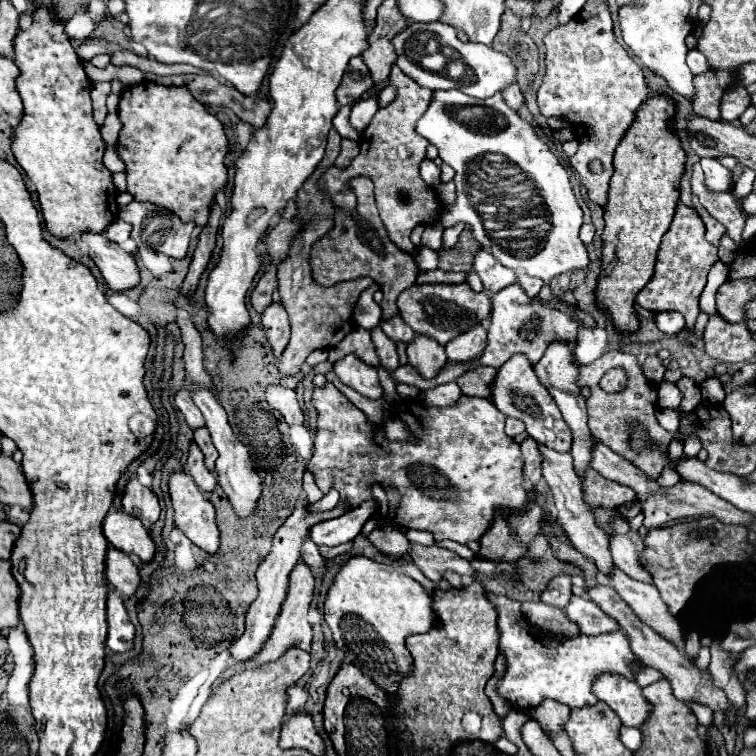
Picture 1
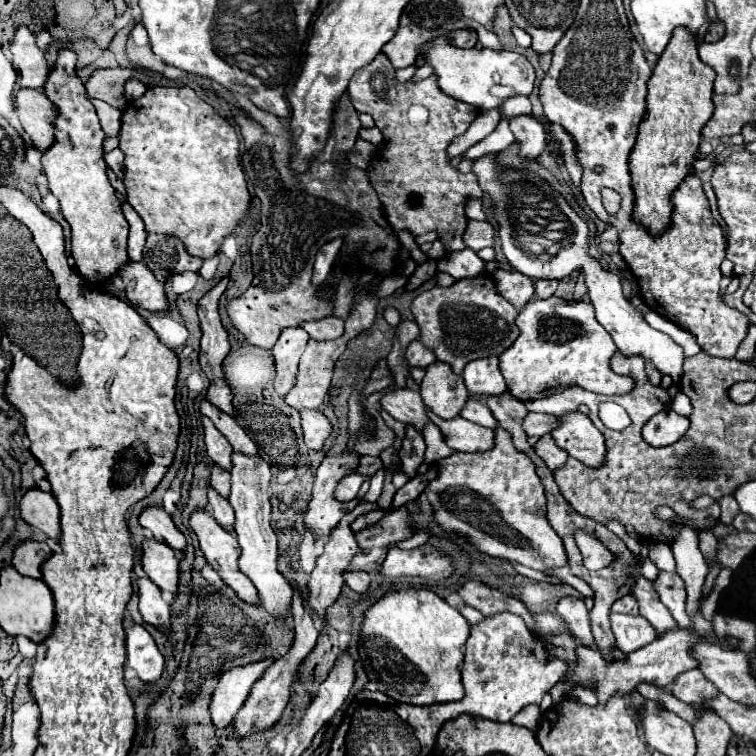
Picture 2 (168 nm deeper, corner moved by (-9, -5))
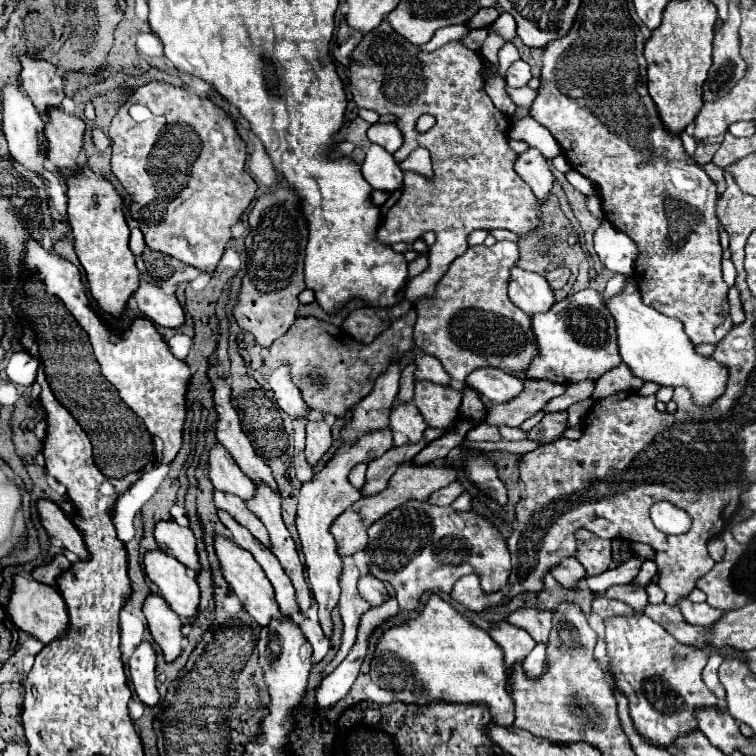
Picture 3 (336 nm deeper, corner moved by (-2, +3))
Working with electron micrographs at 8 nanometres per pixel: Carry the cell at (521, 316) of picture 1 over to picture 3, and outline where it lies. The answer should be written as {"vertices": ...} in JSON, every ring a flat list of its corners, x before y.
{"vertices":[[582,289,556,301,548,313,530,315,532,333,536,337,536,357,522,369,526,379,546,379,562,385,578,383,584,379,598,379,602,373,620,365,614,319,606,311,600,293,594,289]]}

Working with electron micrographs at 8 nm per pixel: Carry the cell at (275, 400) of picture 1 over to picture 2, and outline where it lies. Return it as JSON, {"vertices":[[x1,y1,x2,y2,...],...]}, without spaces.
{"vertices":[[303,411,301,413,301,425,303,425,303,433,305,433,305,445,311,451,321,451,325,441,331,435,331,423,329,419,319,413,319,411]]}

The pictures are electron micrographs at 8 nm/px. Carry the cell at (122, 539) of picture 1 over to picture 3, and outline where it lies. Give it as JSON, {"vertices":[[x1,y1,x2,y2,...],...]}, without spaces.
{"vertices":[[146,551,144,555,146,577,158,585,160,595,184,619,192,619,198,607,200,589,192,573,180,565,174,557,168,557,164,551]]}

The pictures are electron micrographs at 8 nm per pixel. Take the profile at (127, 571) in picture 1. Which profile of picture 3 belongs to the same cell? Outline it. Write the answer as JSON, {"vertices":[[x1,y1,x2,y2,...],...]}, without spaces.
{"vertices":[[150,593,146,597,142,613,148,621,152,639,160,645,166,661,174,661,182,649,182,619,168,607,168,603,158,593]]}

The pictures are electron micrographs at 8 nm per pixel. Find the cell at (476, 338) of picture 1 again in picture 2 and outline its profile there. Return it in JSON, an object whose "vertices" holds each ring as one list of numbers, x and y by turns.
{"vertices":[[487,357,479,361,471,361,463,371,465,385,471,395,503,395,507,391,507,383,499,373,497,357]]}

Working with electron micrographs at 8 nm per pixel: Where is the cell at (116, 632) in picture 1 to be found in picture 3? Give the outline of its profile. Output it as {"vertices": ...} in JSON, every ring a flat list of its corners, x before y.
{"vertices":[[142,641,132,657,130,657,130,677,134,683,134,689,144,705,156,705,158,703,158,691,156,691,156,677,154,677,154,667,156,667,156,651,152,643]]}

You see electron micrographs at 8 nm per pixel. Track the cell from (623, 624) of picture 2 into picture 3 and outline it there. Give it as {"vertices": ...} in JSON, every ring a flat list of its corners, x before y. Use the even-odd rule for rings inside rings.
{"vertices":[[640,611,628,617,608,617,604,625,608,661,620,689,630,697,630,715,640,735,662,747,670,747,678,735,696,729,694,709,700,705,716,705,716,697,704,685,700,675,708,655,678,643],[674,655,684,655,686,659,674,661]]}

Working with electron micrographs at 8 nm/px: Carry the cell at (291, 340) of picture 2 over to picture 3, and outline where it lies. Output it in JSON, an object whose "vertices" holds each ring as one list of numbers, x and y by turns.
{"vertices":[[282,365,272,369,272,373,268,373,268,383,274,391,274,397,278,401,278,405,292,417,304,415,306,413,306,405,304,399,300,397,300,389,292,383,290,377,290,367]]}

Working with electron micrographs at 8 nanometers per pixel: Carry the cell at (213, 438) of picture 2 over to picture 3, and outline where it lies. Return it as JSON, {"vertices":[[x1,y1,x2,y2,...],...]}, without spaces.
{"vertices":[[218,443,212,445,210,455,208,455,208,465,210,465,208,475,216,489,224,493,236,493,244,501,248,501,254,495,252,481,248,481,246,473,236,465,236,461,232,461,228,453,224,453,222,445]]}

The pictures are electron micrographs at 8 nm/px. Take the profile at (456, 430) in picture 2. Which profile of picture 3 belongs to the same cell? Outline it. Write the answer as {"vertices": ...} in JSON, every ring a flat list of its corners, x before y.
{"vertices":[[478,425,478,427,470,429,466,437,468,437,470,441,498,441,498,439,500,439,500,433,498,433,498,427]]}

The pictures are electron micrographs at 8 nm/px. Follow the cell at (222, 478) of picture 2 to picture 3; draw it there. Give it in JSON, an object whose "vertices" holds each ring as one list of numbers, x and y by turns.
{"vertices":[[214,489,214,503,216,503,216,507,218,509,224,509,224,511,228,511,240,525,244,525,262,545,266,545,266,531,264,531,264,525,248,511,248,507,246,507,246,503,238,497,238,495,234,495,234,493,222,493,222,491,218,491,218,489]]}

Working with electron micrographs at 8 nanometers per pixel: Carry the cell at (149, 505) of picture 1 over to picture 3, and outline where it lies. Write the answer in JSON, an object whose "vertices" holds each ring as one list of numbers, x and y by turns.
{"vertices":[[162,519,154,527,154,539,158,547,176,557,182,565,198,571,198,555,196,555,196,539,188,527,178,525,174,519]]}

